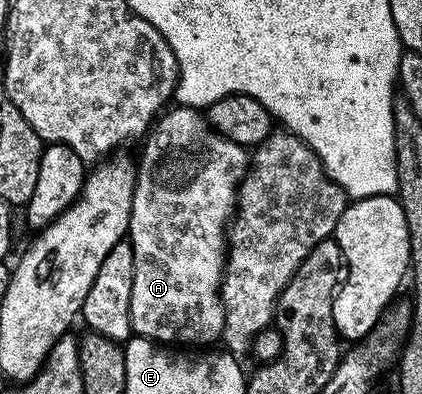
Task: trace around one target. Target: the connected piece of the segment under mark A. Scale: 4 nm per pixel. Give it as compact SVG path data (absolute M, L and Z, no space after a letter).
M173 106L165 110L155 120L154 130L143 140L144 152L136 163L136 188L130 213L130 225L127 238L132 240L134 249L134 289L130 289L130 321L132 330L141 339L150 339L161 345L188 345L184 343L200 343L196 345L212 345L224 334L224 306L220 300L220 281L224 274L226 258L226 228L236 209L236 192L240 182L244 180L250 166L249 152L240 143L230 141L219 135L212 128L207 118L195 107Z

